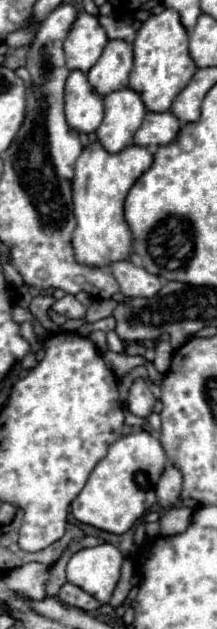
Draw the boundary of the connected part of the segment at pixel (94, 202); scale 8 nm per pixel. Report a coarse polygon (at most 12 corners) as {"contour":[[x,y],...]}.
{"contour":[[97,141],[75,163],[75,259],[129,259],[123,203],[151,167],[149,149],[107,153]]}

